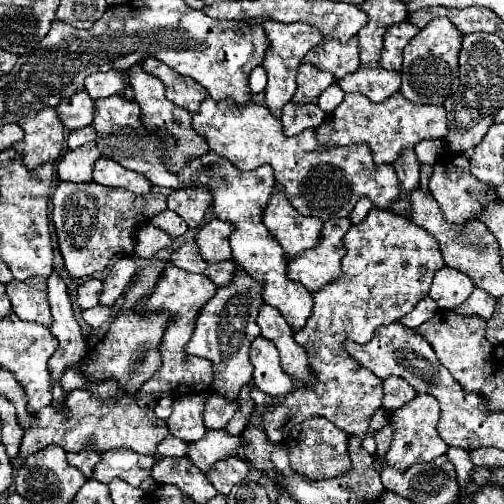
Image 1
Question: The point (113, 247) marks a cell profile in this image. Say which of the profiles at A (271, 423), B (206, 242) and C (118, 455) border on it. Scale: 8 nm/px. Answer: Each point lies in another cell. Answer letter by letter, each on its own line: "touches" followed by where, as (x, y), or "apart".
A: apart
B: apart
C: apart

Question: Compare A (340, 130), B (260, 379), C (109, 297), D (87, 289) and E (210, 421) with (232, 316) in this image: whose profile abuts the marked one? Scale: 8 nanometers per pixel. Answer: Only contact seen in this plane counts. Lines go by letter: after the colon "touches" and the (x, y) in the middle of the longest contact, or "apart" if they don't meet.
A: apart
B: touches (249, 357)
C: apart
D: apart
E: touches (223, 397)

